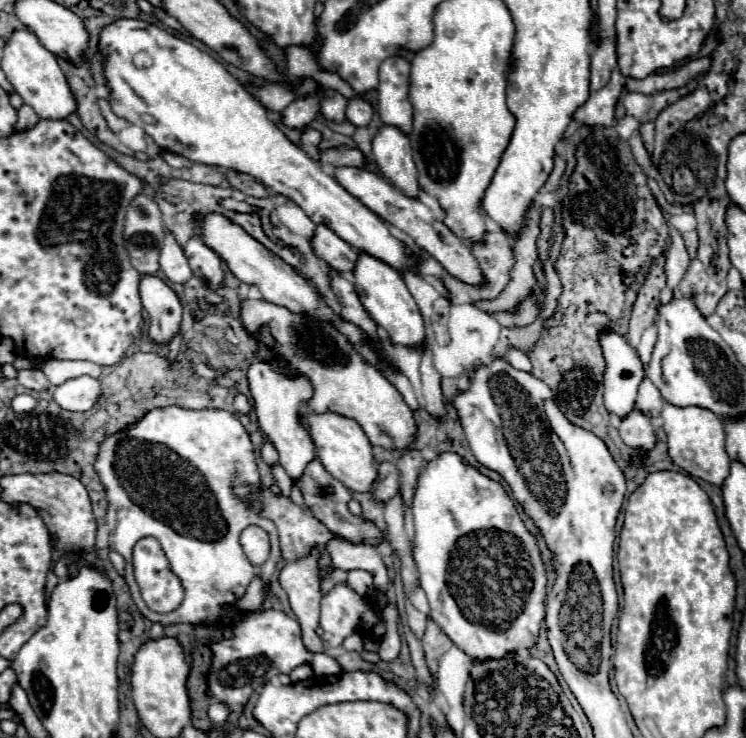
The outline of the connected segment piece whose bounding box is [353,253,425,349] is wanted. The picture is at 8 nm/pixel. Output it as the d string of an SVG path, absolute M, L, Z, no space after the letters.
M359 253L357 265L353 269L353 285L355 285L355 291L357 291L365 311L369 313L369 317L379 327L383 327L395 343L401 343L411 349L421 347L421 341L425 339L425 323L423 323L421 311L419 311L415 299L407 291L403 279L401 279L401 273L397 269L393 269L391 265L383 263L381 259L377 259L373 255Z

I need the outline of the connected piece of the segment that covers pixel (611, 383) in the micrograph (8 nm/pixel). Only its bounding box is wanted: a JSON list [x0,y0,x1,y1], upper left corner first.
[597,331,643,417]

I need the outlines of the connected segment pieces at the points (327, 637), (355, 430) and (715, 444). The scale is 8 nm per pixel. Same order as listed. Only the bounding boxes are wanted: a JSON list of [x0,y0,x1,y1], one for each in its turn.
[[321,589,385,651],[301,413,377,493],[661,403,729,485]]

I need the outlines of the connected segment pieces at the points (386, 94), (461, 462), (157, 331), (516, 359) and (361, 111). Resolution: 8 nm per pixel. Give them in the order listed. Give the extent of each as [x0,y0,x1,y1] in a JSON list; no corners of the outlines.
[[379,57,413,133],[411,453,547,659],[141,275,181,345],[505,347,531,371],[347,97,373,127]]

